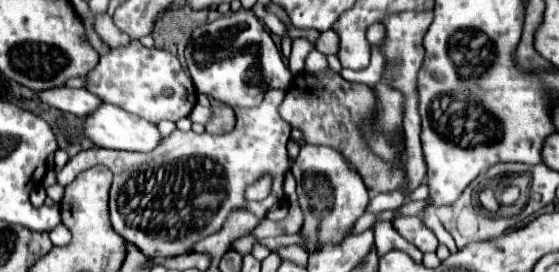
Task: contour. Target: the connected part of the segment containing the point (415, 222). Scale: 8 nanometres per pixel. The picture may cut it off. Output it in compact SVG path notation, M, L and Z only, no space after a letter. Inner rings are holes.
M397 217L391 221L401 237L419 247L423 253L437 249L437 237L417 217Z

